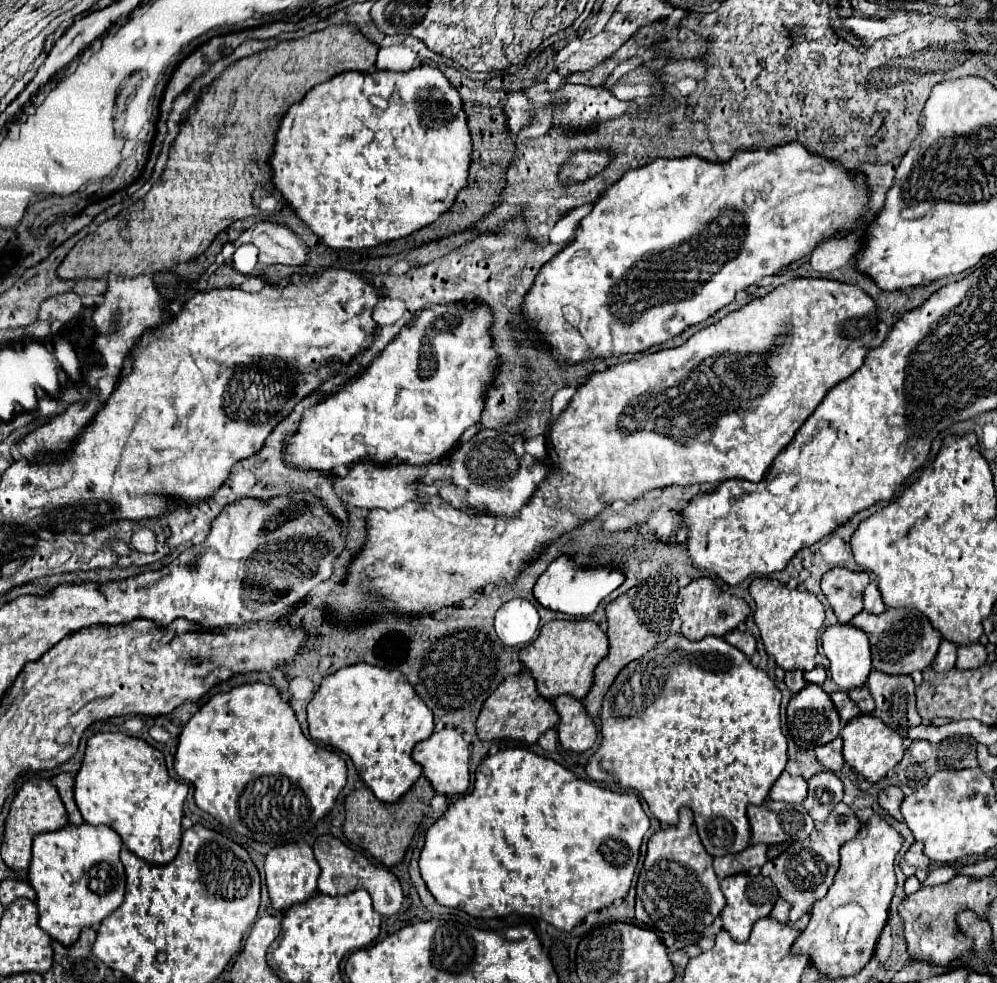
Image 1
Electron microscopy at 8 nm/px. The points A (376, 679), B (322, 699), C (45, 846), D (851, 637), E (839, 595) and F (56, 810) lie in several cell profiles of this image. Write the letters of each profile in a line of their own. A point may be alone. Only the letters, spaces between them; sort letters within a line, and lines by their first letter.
A B
C
D
E
F

